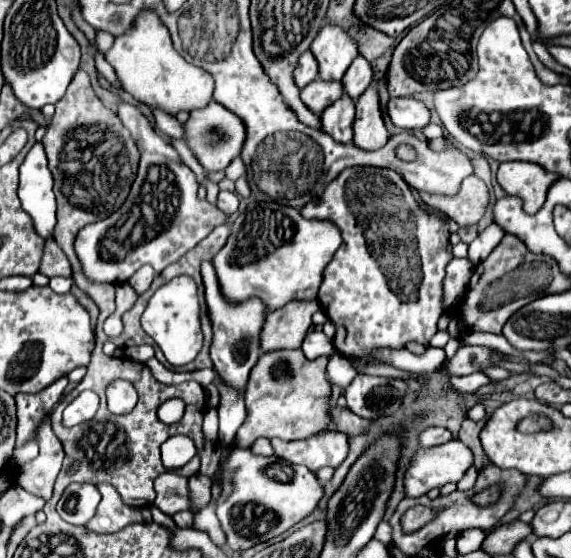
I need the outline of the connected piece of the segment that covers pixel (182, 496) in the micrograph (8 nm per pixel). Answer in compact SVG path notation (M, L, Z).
M161 474L155 478L155 500L153 506L165 512L167 516L173 516L175 512L189 508L189 488L187 480L177 474Z

